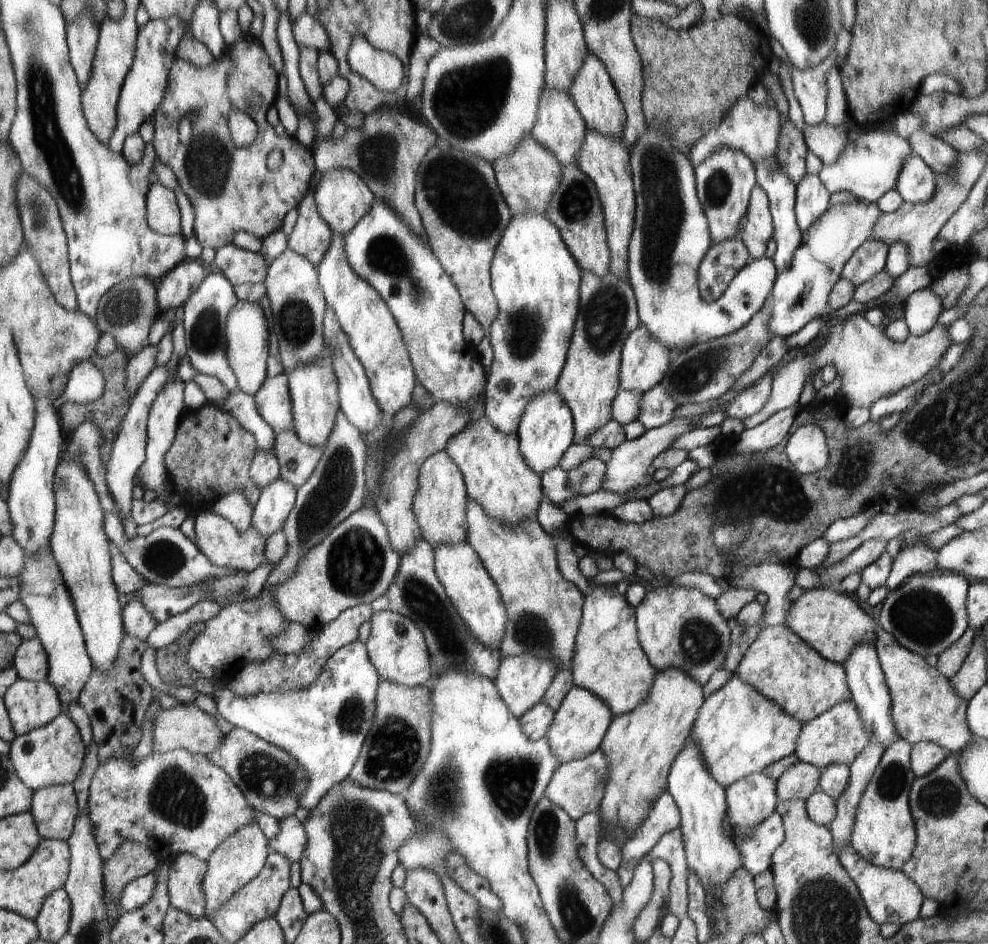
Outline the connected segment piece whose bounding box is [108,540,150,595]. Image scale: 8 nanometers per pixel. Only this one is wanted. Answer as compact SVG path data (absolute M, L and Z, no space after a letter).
M108 540L108 546L110 546L110 562L112 570L112 580L116 585L116 590L120 594L131 594L140 590L143 586L150 585L150 582L146 582L124 558L124 554L120 554L120 550L114 546L112 540Z

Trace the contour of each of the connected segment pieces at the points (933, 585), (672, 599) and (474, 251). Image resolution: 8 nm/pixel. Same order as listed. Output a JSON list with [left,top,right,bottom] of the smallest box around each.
[[876,573,969,658],[634,585,731,688],[415,144,513,336]]

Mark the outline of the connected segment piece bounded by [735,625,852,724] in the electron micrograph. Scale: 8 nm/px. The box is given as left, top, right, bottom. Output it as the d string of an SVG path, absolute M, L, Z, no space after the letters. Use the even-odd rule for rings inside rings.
M784 625L762 627L735 670L736 676L774 702L780 710L800 720L814 720L832 706L852 700L843 664L822 658L812 646Z

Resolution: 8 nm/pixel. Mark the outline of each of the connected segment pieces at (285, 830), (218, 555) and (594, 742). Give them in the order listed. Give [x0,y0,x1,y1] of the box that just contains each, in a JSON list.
[[268,818,308,862],[195,511,264,572],[546,686,612,764]]

